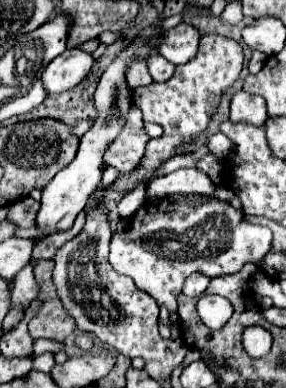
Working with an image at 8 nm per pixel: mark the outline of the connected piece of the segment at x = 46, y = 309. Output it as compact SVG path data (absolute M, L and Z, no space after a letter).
M37 260L35 264L35 280L39 284L39 298L43 302L39 314L29 322L31 336L37 338L49 338L63 342L69 334L75 332L75 320L63 310L63 304L59 302L55 284L51 280L53 260Z

